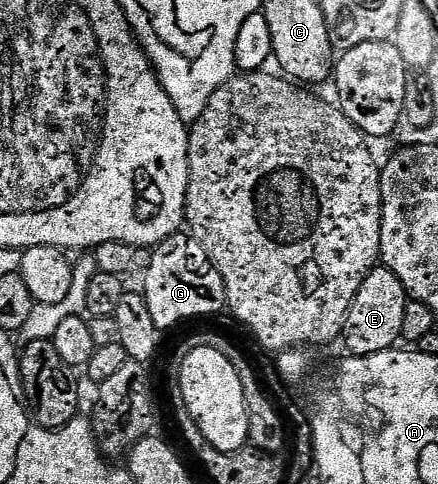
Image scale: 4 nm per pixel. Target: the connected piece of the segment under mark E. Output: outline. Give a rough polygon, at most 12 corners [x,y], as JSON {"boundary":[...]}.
{"boundary":[[381,264],[360,284],[344,327],[354,356],[402,338],[408,295]]}

